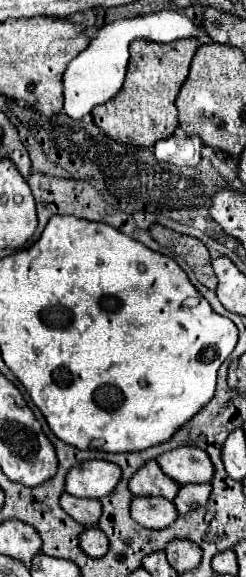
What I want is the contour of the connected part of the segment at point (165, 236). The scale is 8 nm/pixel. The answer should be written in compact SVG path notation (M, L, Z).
M152 224L150 234L160 246L168 248L174 256L178 256L178 252L180 252L180 256L192 268L196 278L208 290L216 290L218 280L216 280L216 274L214 274L214 270L210 266L210 254L208 254L206 246L200 240L196 240L192 236L186 236L186 234L178 234L178 232L168 230L168 228L160 226L160 224Z

